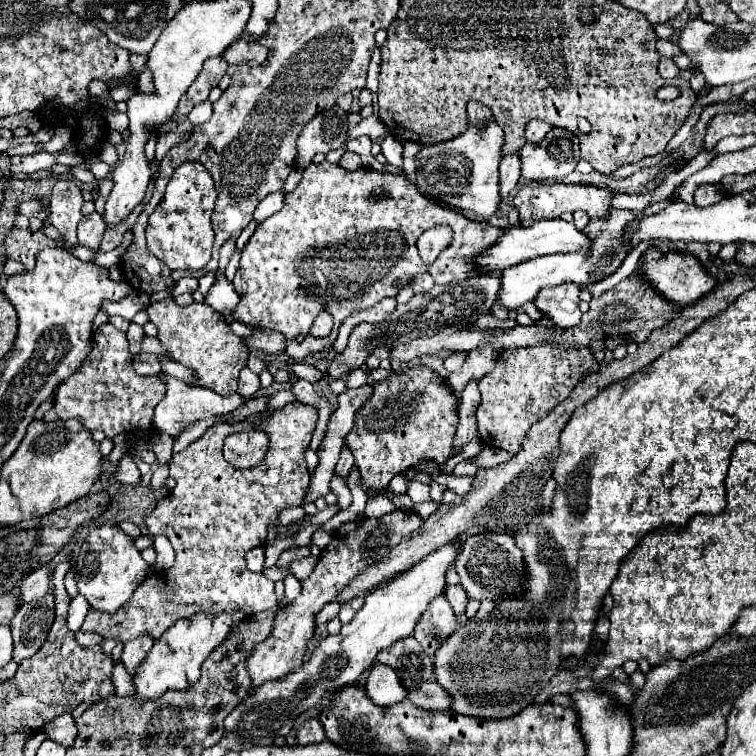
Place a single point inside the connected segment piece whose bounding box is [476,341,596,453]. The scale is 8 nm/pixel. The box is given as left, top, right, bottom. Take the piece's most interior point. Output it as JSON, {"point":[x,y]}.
{"point":[526,383]}

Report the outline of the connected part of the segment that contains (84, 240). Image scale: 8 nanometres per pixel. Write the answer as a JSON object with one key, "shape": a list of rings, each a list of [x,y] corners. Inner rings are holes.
{"shape":[[[92,213],[88,217],[84,217],[78,225],[78,241],[80,245],[86,245],[90,249],[96,249],[102,241],[102,233],[106,229],[106,223],[102,219],[102,215]]]}

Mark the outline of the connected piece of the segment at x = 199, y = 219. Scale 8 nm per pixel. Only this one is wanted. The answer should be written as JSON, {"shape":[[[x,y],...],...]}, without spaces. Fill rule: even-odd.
{"shape":[[[198,161],[182,163],[168,181],[168,219],[148,219],[148,249],[170,269],[202,269],[212,255],[214,231],[210,217],[216,199],[216,183],[210,177],[208,169]]]}

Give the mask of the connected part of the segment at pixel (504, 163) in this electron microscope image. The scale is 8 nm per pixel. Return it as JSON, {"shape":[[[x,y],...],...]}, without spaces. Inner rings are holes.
{"shape":[[[512,153],[512,155],[502,157],[502,161],[500,161],[500,195],[502,197],[510,195],[510,191],[518,185],[518,179],[520,179],[518,155]]]}

